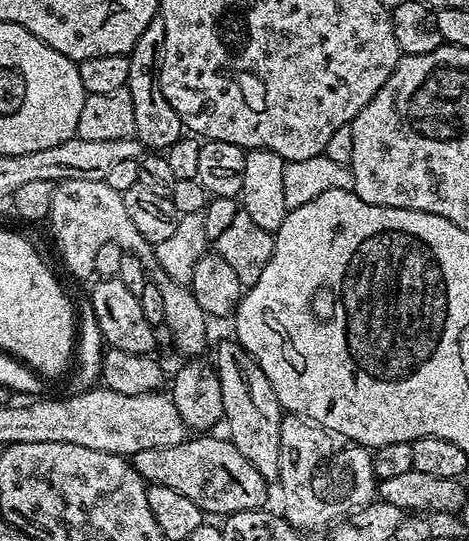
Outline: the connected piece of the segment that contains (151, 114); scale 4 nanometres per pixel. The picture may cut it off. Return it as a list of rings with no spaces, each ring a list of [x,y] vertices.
[[[161,16],[154,17],[148,27],[144,27],[144,35],[136,39],[136,43],[129,51],[130,66],[128,67],[128,83],[126,88],[132,95],[132,112],[136,118],[134,137],[150,151],[165,151],[172,147],[172,143],[184,136],[184,126],[180,115],[172,111],[172,103],[164,99],[164,91],[158,86],[156,66],[159,64],[162,48],[164,47],[164,23]]]

